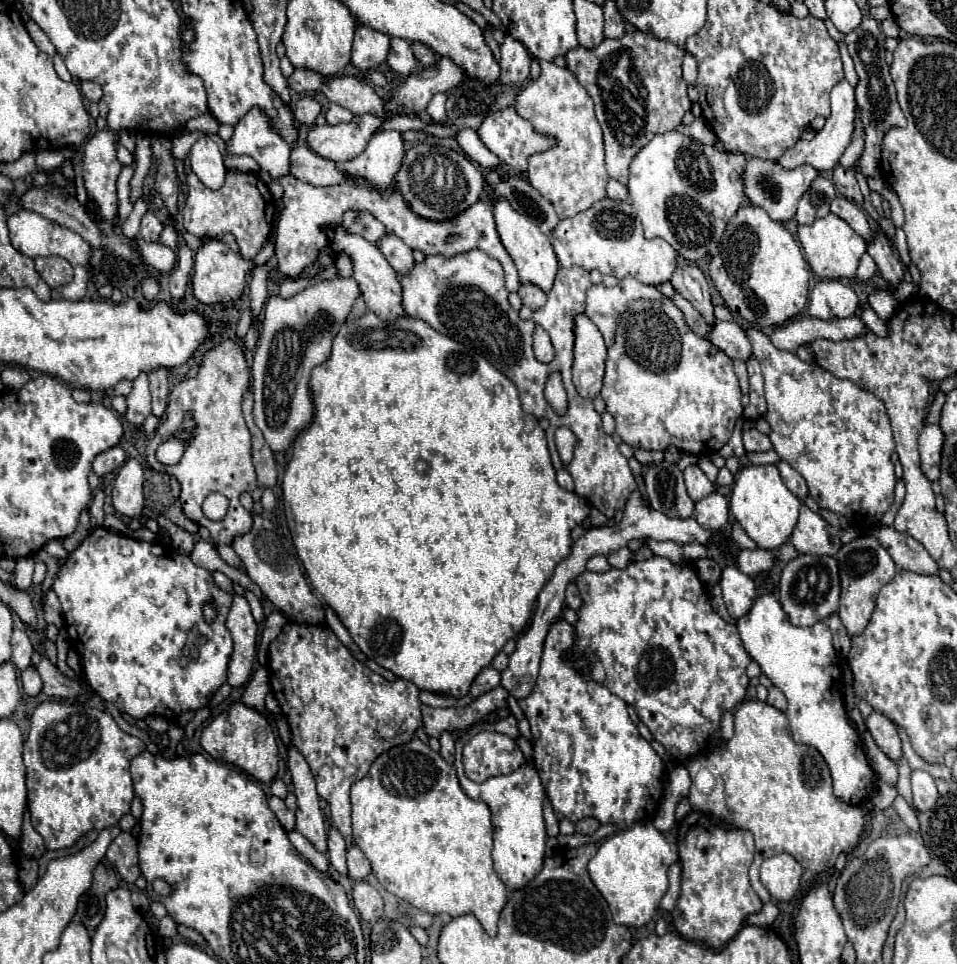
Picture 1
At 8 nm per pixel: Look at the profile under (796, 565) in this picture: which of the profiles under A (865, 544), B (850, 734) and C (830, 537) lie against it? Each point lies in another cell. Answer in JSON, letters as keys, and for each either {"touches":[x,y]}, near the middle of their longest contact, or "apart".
{"A":{"touches":[839,583]},"B":{"touches":[789,619]},"C":{"touches":[816,554]}}

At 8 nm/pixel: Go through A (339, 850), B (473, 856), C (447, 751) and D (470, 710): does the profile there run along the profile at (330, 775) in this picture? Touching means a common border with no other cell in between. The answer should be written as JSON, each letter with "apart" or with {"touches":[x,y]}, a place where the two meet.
{"A":{"touches":[340,833]},"B":{"touches":[362,778]},"C":"apart","D":{"touches":[421,716]}}

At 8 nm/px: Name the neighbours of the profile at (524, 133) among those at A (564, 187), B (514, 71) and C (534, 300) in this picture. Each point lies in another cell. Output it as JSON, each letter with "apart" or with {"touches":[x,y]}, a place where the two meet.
{"A":{"touches":[535,132]},"B":"apart","C":"apart"}

